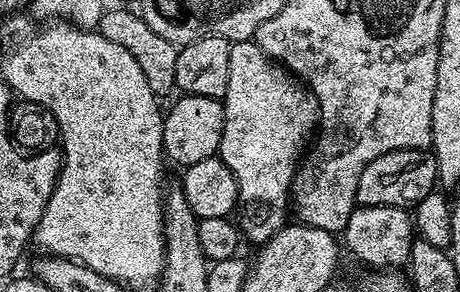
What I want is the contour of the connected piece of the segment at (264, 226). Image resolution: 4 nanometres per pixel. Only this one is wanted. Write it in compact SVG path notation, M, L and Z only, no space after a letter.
M250 40L231 45L231 76L227 80L223 105L225 123L219 157L225 161L227 168L231 168L237 181L235 221L248 241L250 238L254 244L269 242L271 236L275 236L275 232L287 225L288 218L285 217L291 214L293 177L297 175L303 151L319 125L317 97L300 78L260 50L256 41Z

